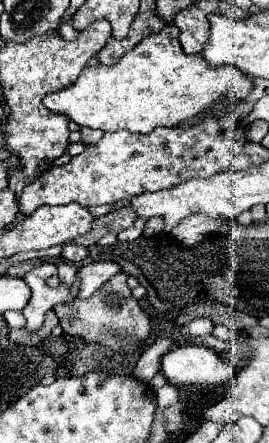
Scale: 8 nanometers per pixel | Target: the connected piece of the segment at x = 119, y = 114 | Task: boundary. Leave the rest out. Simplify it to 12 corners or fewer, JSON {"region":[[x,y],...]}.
{"region":[[179,29],[113,67],[85,69],[47,109],[77,125],[147,135],[253,81],[187,55]]}

